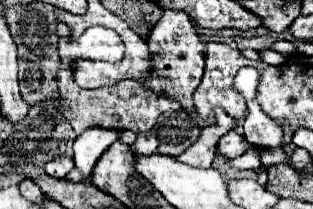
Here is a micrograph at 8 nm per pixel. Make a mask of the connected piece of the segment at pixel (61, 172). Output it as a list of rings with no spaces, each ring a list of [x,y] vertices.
[[[57,156],[57,158],[53,158],[51,162],[47,162],[45,164],[45,172],[49,174],[49,176],[53,176],[53,178],[65,178],[71,170],[73,170],[73,160],[71,158],[67,158],[67,156]]]

